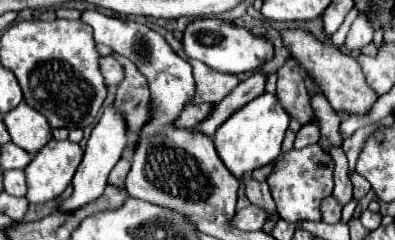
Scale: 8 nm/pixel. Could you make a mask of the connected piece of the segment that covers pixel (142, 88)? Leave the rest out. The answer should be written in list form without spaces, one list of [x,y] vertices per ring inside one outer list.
[[[113,54],[113,56],[125,68],[125,80],[119,84],[113,104],[117,106],[119,112],[123,112],[127,132],[137,134],[151,120],[149,84],[147,84],[147,78],[127,58],[121,58],[117,54]]]

